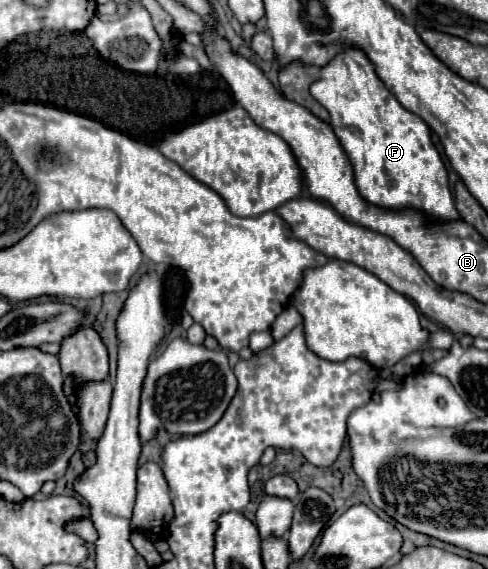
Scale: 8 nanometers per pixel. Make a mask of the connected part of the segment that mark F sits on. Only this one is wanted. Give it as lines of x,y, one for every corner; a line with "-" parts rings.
357,44
343,46
341,52
337,52
329,62
325,62
319,68
319,76
317,80
313,80
309,90
313,98
321,106
327,108
331,116
329,124
331,128
335,128
333,132
337,134
341,146
345,148
353,164
355,186
367,202
383,206
383,208
417,208
429,214
431,220
457,220
459,218
453,198
451,198
447,170
443,166
439,152
435,150
431,142
427,124
417,114
405,110
397,102
397,98
383,86
381,78
377,76
373,68
373,62
369,60
367,52
361,46

